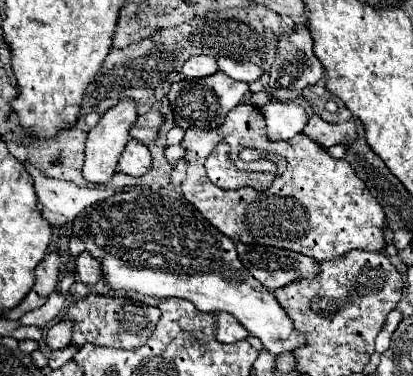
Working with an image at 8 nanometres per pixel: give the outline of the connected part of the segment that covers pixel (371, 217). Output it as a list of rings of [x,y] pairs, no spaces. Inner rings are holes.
[[[237,105],[217,129],[187,129],[183,137],[187,155],[173,167],[171,185],[181,189],[185,199],[191,201],[191,205],[195,205],[199,213],[203,213],[203,217],[207,217],[207,221],[211,221],[211,225],[215,225],[231,241],[291,249],[315,261],[341,257],[353,249],[381,251],[385,247],[385,213],[345,159],[331,157],[319,143],[305,135],[295,135],[295,139],[273,143],[265,133],[265,119],[255,105]],[[219,141],[229,143],[231,157],[239,169],[277,173],[277,165],[271,159],[251,163],[241,161],[239,151],[245,147],[277,153],[287,161],[287,167],[263,193],[251,187],[237,191],[217,189],[217,185],[205,175],[203,163]]]

